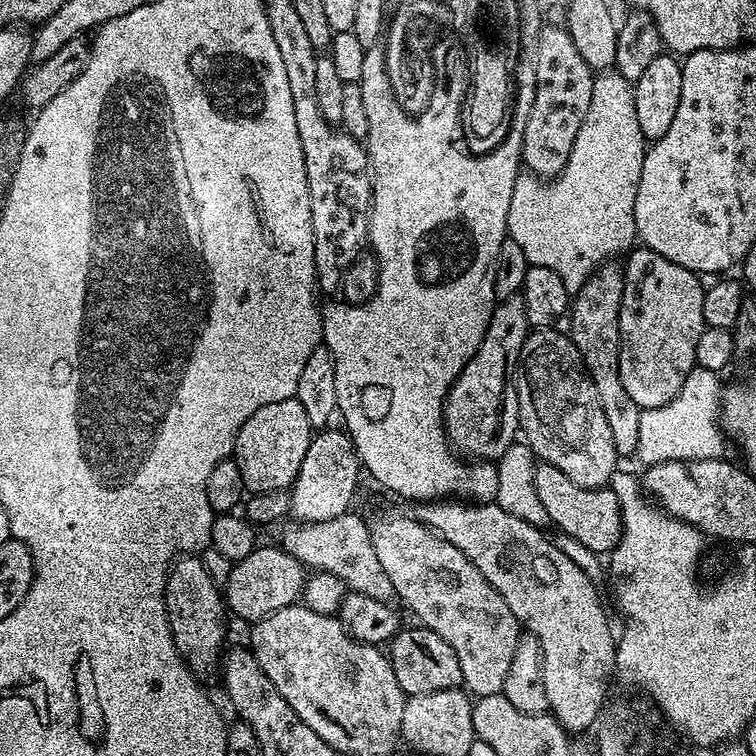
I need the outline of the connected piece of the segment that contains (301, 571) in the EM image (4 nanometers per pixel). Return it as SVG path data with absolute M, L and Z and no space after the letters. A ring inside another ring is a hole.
M258 546L229 568L232 569L228 572L228 581L222 584L222 595L227 611L240 620L261 620L301 599L306 579L305 565L279 546Z

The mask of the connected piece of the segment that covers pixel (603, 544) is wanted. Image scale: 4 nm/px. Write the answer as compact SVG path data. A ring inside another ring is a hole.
M540 462L534 474L534 490L538 490L538 502L542 502L542 510L546 510L551 527L560 528L556 530L574 538L574 542L582 542L586 550L597 554L611 553L618 546L619 536L623 532L623 518L619 500L608 486L578 486L578 482L570 482L570 478L566 478L558 466Z

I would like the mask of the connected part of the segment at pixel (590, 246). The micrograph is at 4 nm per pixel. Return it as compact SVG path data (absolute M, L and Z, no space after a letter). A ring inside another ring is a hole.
M614 70L597 71L592 82L590 110L586 110L586 118L582 118L582 130L578 130L578 138L574 142L574 150L570 150L570 158L566 162L566 166L557 176L551 178L521 174L517 176L514 182L514 194L510 194L508 236L514 242L518 242L518 246L522 246L522 254L526 254L529 265L546 266L546 270L554 270L554 274L558 274L558 278L562 278L562 282L570 294L577 292L592 277L601 264L611 261L615 257L612 255L619 248L624 248L623 250L631 249L637 239L636 223L634 222L634 198L638 194L638 182L642 178L642 162L646 151L646 141L642 130L638 130L638 113L634 111L633 87L633 81L622 78L622 74L618 74Z

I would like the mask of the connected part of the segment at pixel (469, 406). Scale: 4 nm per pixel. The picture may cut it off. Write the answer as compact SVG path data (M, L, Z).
M519 294L511 296L499 301L493 307L490 322L486 326L486 334L482 338L478 350L466 362L466 366L450 386L448 397L444 399L444 430L457 453L476 462L495 462L517 439L520 415L518 414L514 373L522 350L522 342L526 342L529 331L530 325L526 318L523 296Z

